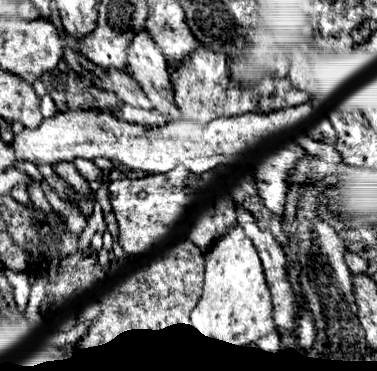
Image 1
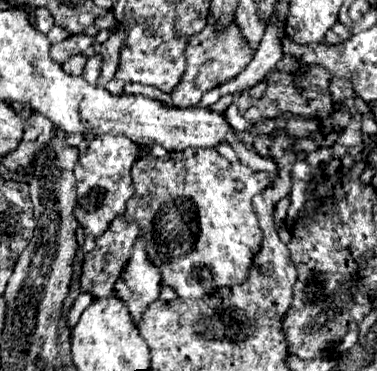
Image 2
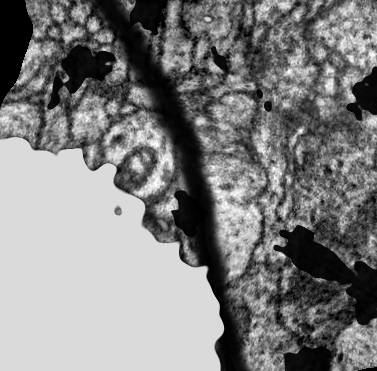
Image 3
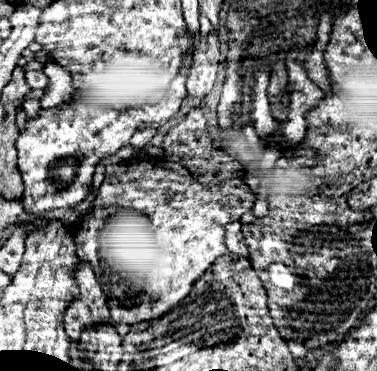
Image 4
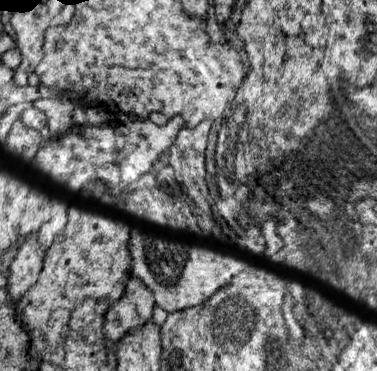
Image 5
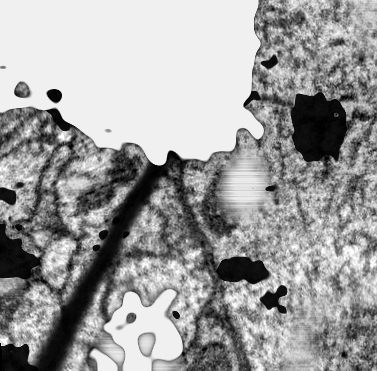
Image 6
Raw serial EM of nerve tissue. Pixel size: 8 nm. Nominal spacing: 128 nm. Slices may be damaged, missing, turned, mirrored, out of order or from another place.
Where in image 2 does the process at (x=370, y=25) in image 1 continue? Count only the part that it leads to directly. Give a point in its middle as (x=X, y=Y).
(x=45, y=20)

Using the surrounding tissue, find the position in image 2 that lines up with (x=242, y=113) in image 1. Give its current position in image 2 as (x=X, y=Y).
(x=154, y=91)

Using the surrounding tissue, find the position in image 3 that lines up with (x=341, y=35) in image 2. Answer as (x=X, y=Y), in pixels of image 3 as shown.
(x=309, y=1)

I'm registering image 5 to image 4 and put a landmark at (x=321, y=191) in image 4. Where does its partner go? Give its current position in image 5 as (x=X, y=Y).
(x=326, y=208)

